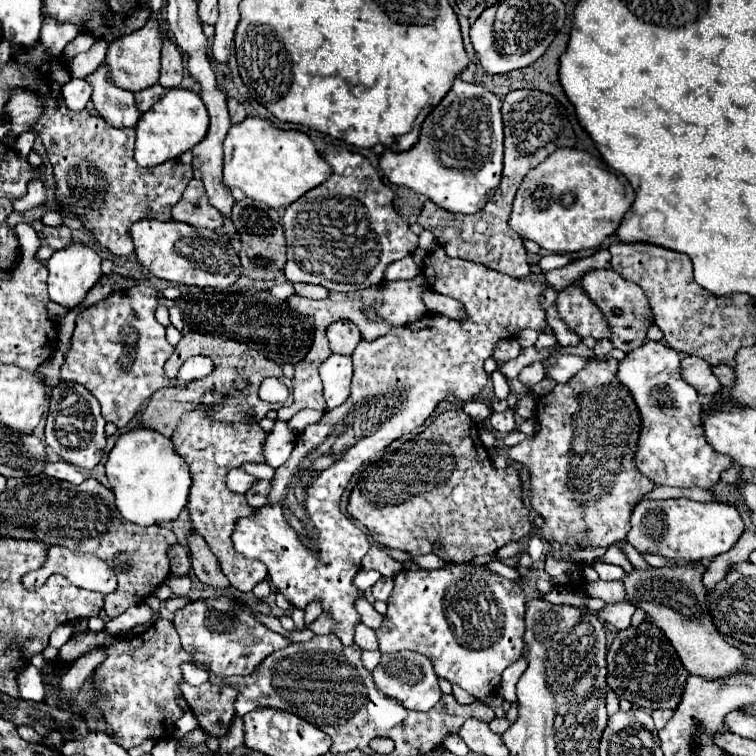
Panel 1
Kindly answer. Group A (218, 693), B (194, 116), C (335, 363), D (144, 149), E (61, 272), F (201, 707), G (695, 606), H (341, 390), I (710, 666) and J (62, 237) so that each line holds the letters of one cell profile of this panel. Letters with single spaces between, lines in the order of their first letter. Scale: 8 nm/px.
A F
B D
C H
E
G I
J

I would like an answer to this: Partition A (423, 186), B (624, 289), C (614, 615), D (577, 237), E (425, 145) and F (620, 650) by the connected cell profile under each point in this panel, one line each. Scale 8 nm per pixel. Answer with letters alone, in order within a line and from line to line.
A E
B
C
D
F

